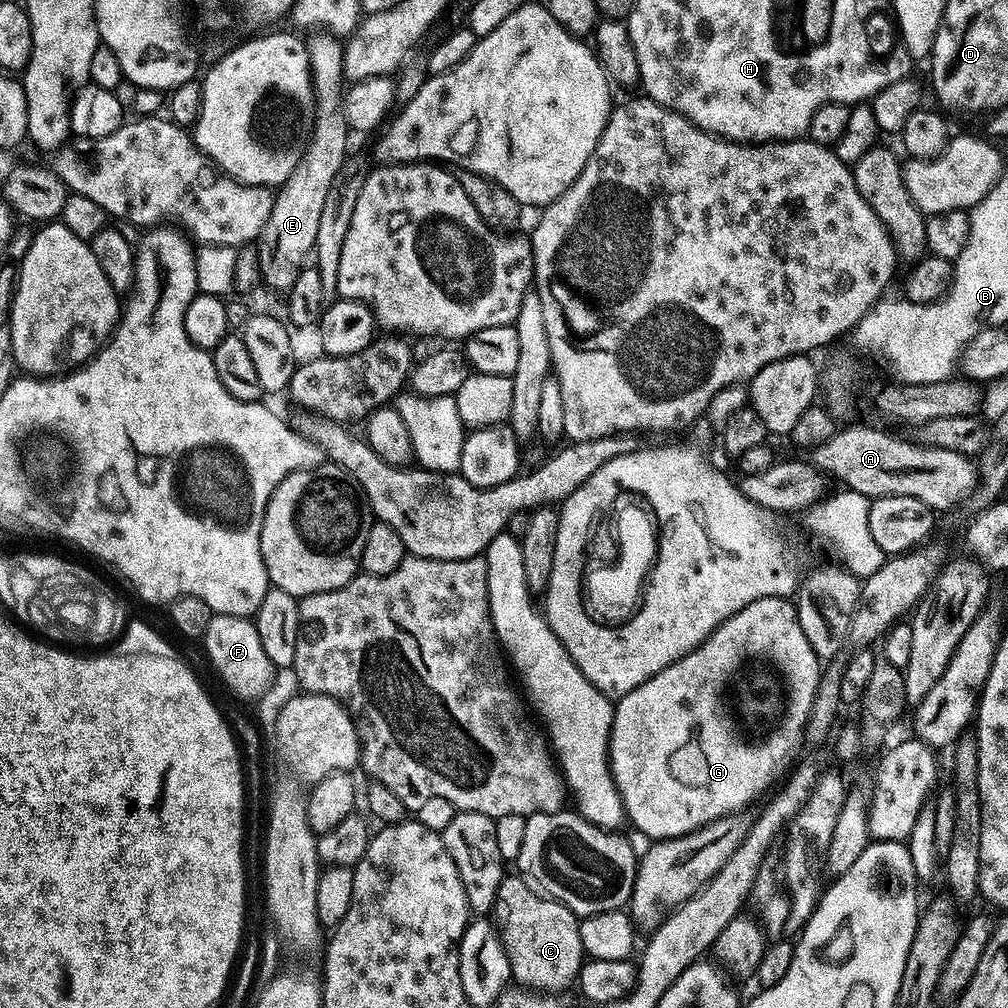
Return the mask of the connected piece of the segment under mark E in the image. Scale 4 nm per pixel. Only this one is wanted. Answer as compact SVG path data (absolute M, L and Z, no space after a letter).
M317 111L316 122L310 137L308 151L294 174L275 193L270 218L260 231L260 276L276 292L287 293L298 282L298 274L309 263L318 238L318 222L322 218L322 206L333 195L336 175L344 168L348 156L350 129L344 121L343 111Z

